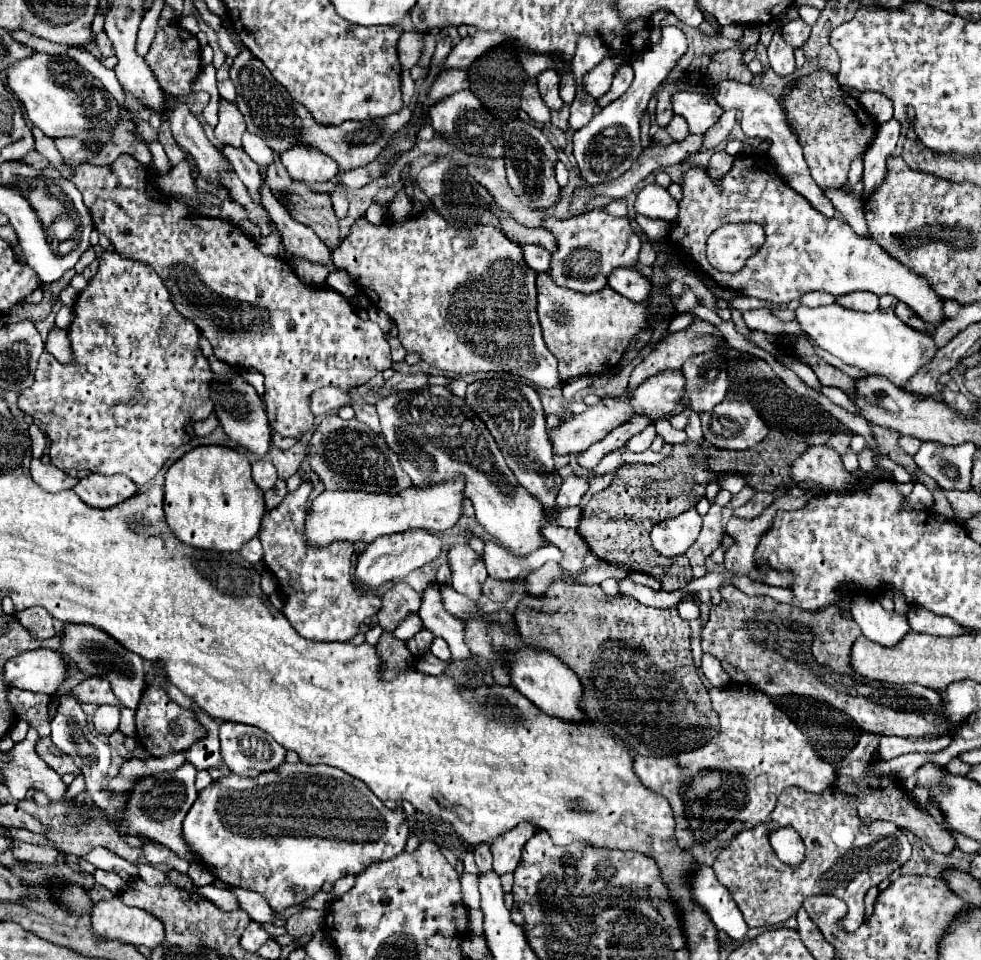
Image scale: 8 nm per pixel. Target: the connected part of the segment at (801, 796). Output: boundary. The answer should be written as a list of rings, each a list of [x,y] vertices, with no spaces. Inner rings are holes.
[[[836,785],[822,793],[786,789],[778,797],[778,805],[766,825],[762,823],[754,829],[742,831],[734,841],[730,841],[714,861],[712,869],[718,881],[728,887],[748,927],[782,925],[800,911],[806,897],[822,893],[834,895],[848,905],[846,917],[838,921],[840,929],[856,931],[864,923],[866,891],[876,887],[908,861],[910,843],[894,823],[872,821],[870,825],[864,825],[856,809],[854,795],[838,789]],[[772,827],[794,827],[800,833],[806,845],[806,859],[802,865],[788,867],[774,855],[768,841]]]

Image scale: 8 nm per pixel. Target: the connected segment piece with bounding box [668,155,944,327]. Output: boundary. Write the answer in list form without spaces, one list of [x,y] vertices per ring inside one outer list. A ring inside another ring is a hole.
[[[744,155],[734,161],[732,169],[722,179],[712,179],[706,167],[694,165],[684,173],[682,193],[678,221],[670,227],[668,241],[722,287],[774,303],[800,299],[808,291],[826,291],[832,295],[870,291],[904,301],[916,315],[934,327],[944,321],[942,299],[930,289],[926,279],[888,257],[872,239],[858,237],[846,221],[816,213],[810,201],[794,193],[794,189],[778,177],[774,165],[766,157]],[[742,221],[760,223],[766,231],[766,241],[738,273],[720,273],[706,261],[706,239],[726,223]]]

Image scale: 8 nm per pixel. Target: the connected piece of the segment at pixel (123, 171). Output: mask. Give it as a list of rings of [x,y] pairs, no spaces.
[[[122,155],[110,165],[64,165],[60,173],[62,177],[72,179],[80,189],[84,203],[92,213],[96,231],[104,233],[122,257],[146,261],[162,277],[172,295],[174,307],[198,325],[204,337],[212,343],[216,359],[236,367],[254,367],[264,375],[264,403],[274,431],[284,437],[300,439],[310,431],[310,425],[314,425],[308,397],[316,389],[332,385],[350,393],[392,365],[386,333],[378,323],[372,323],[370,319],[362,321],[350,299],[334,293],[334,289],[304,285],[290,263],[282,257],[264,255],[258,245],[230,221],[210,219],[196,213],[186,215],[186,205],[170,199],[170,195],[158,193],[144,169],[146,167],[134,157]]]

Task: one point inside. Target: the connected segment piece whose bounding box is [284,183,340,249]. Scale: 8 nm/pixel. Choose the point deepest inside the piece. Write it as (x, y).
(313, 209)

